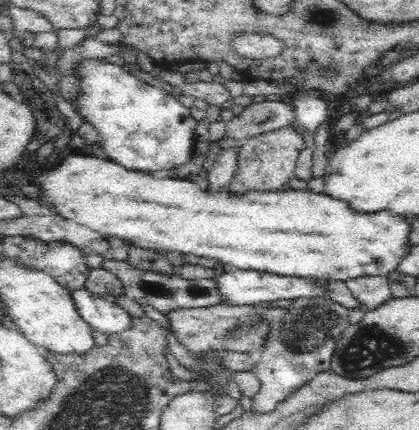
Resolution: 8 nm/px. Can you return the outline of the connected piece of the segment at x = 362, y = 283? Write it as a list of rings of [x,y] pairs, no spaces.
[[[362,276],[345,282],[364,311],[375,310],[392,299],[390,284],[384,276]]]

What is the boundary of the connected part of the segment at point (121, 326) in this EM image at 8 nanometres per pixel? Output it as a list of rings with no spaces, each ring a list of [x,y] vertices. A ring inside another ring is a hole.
[[[86,288],[67,292],[72,298],[76,313],[91,330],[110,335],[126,331],[131,326],[128,312],[117,304],[110,304],[104,297],[92,295]]]

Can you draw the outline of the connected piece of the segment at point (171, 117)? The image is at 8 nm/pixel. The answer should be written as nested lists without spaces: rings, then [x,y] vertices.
[[[103,59],[84,60],[73,75],[78,78],[80,89],[74,106],[84,122],[96,129],[97,144],[116,164],[164,174],[197,155],[194,128],[198,120],[174,96]]]

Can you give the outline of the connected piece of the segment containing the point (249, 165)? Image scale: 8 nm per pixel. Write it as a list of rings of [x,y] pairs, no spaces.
[[[292,126],[262,132],[245,139],[239,144],[237,171],[232,177],[229,190],[236,194],[244,194],[248,190],[282,190],[288,188],[288,181],[295,177],[294,169],[300,151],[304,148],[304,140],[300,130]]]

